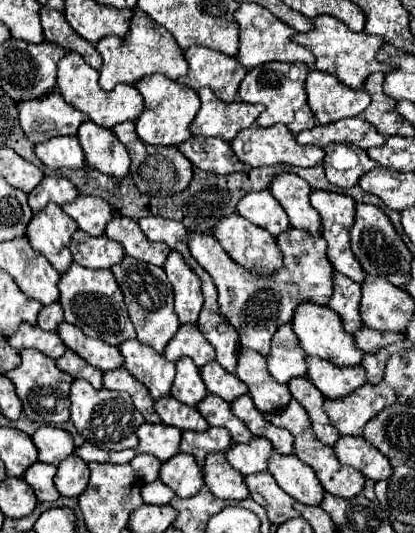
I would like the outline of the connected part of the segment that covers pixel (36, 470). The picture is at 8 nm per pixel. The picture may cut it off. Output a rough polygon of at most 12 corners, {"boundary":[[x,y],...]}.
{"boundary":[[36,461],[24,481],[38,501],[56,501],[54,465]]}

